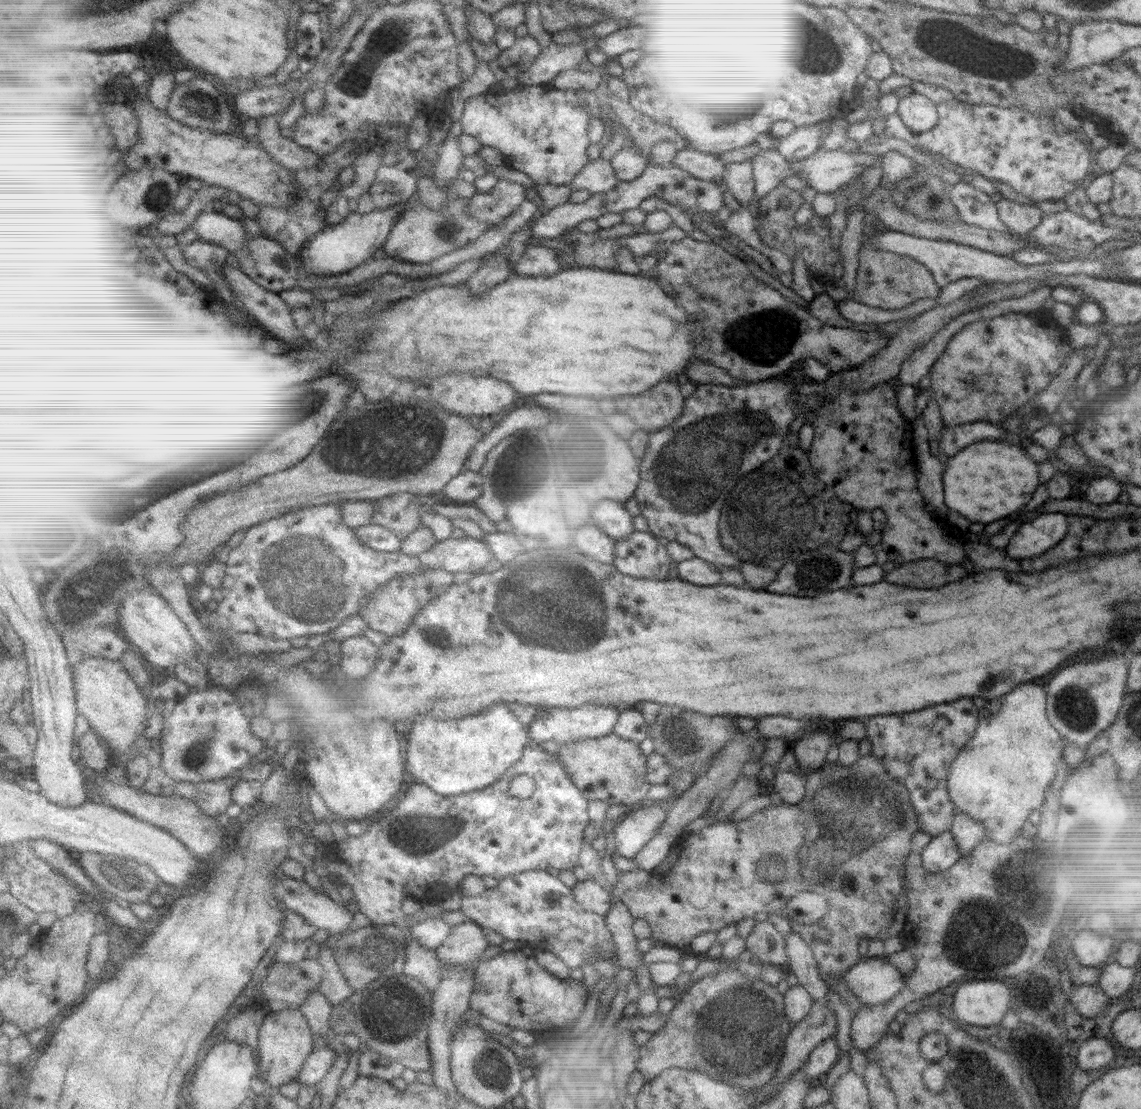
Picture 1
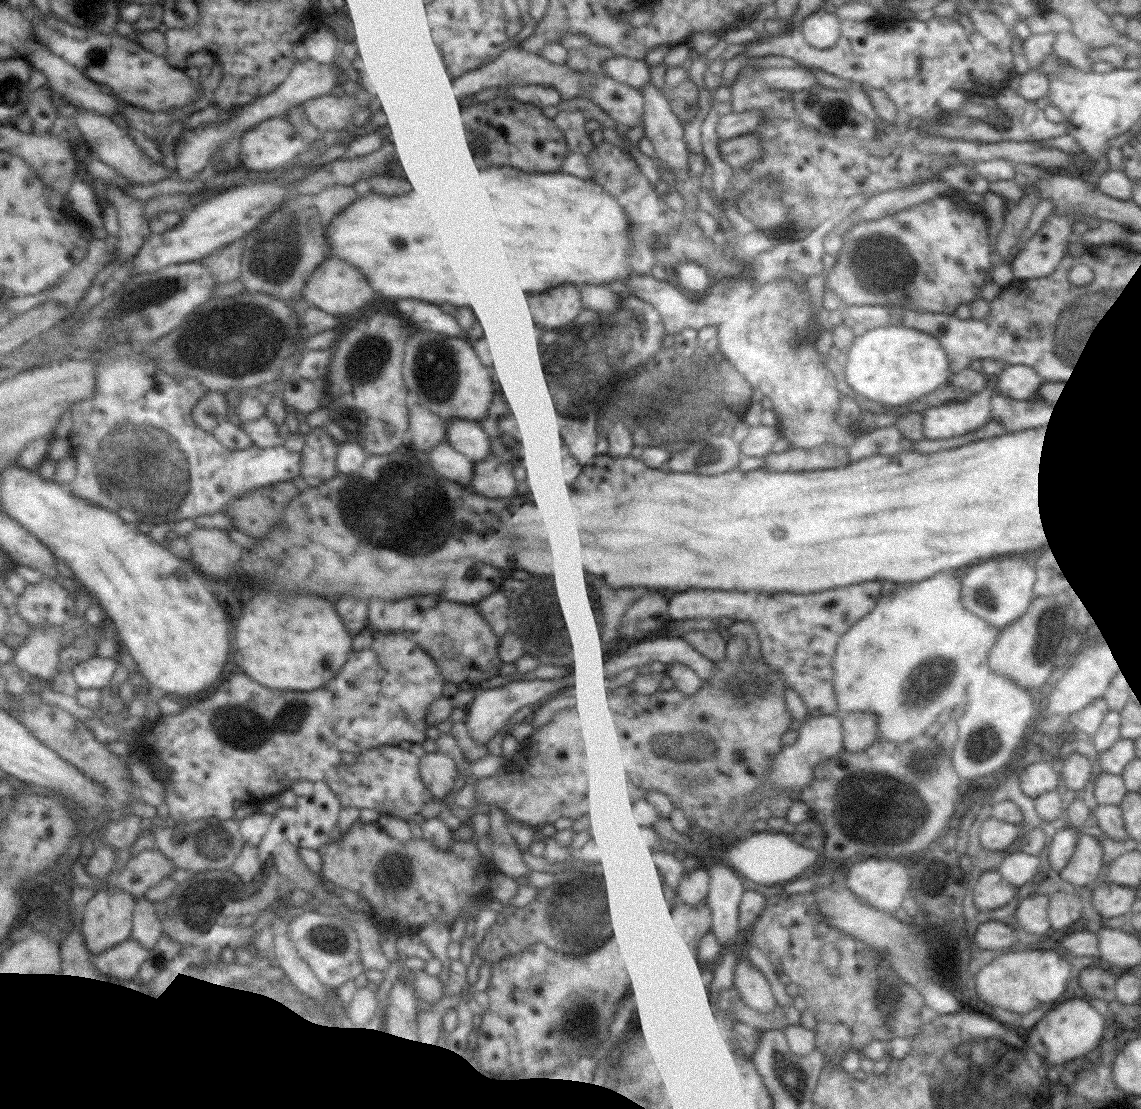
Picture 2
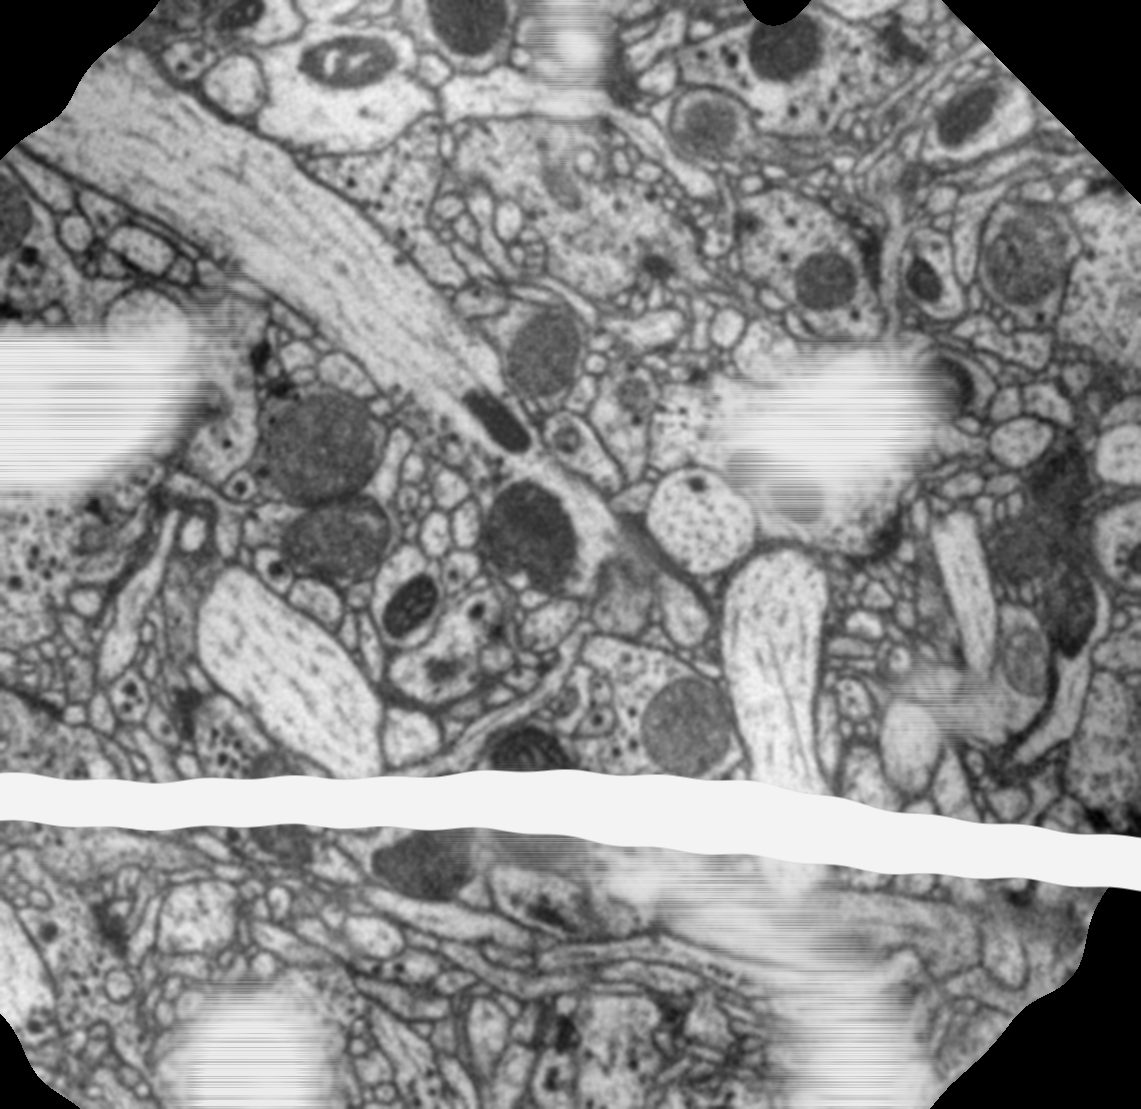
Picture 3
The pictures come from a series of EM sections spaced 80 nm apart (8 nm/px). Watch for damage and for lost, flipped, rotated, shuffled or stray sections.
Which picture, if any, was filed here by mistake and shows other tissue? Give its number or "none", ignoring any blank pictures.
none

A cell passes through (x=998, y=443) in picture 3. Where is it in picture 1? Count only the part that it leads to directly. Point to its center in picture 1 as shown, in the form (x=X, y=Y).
(x=286, y=1040)

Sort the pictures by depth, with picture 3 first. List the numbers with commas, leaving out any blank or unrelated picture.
3, 2, 1

